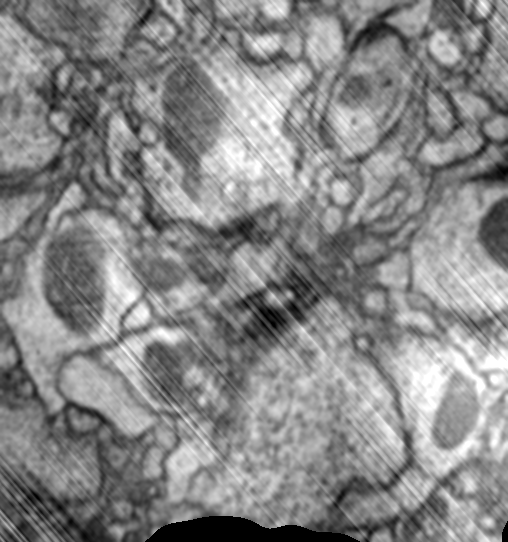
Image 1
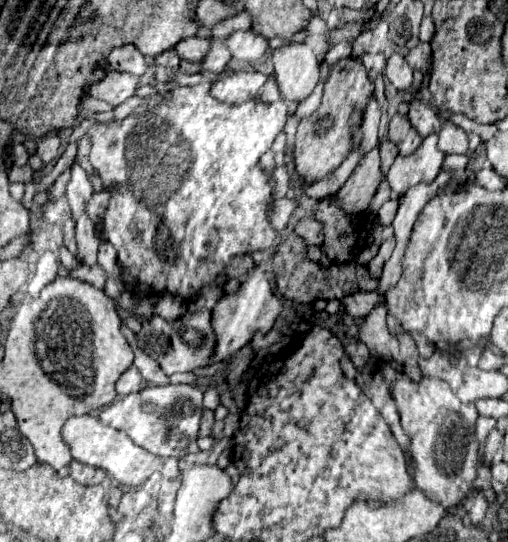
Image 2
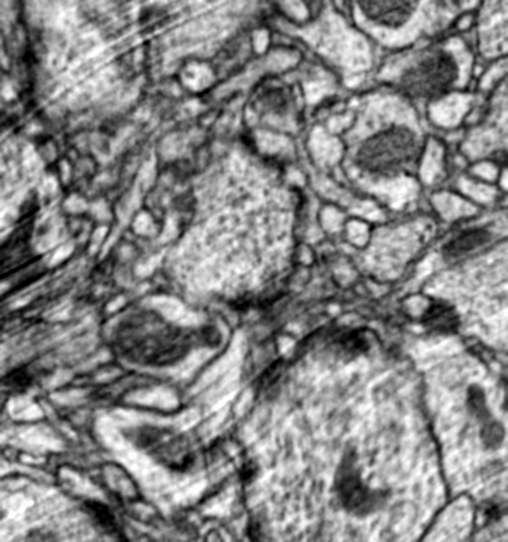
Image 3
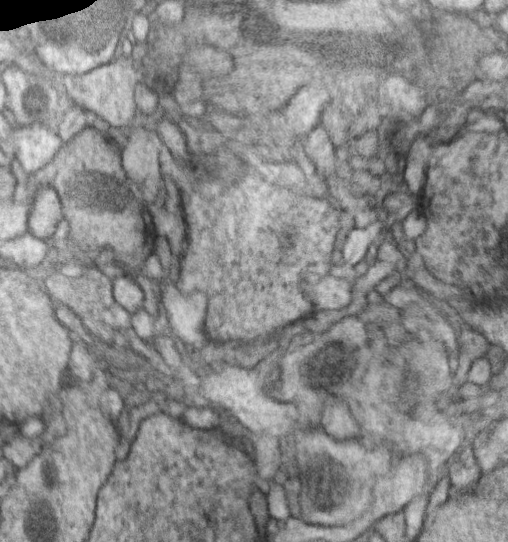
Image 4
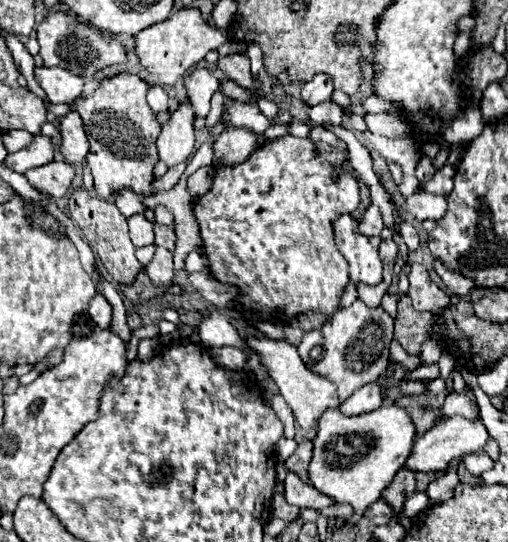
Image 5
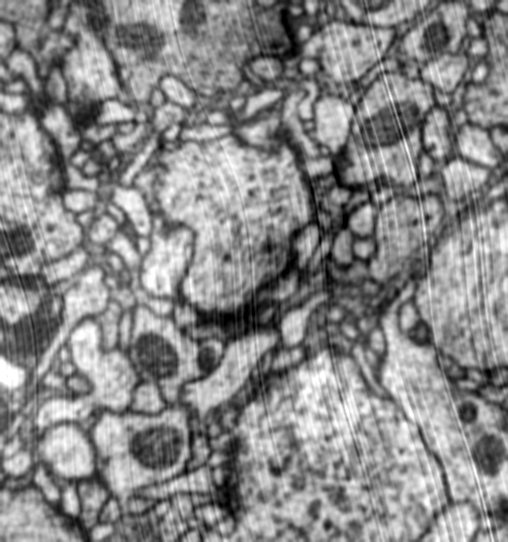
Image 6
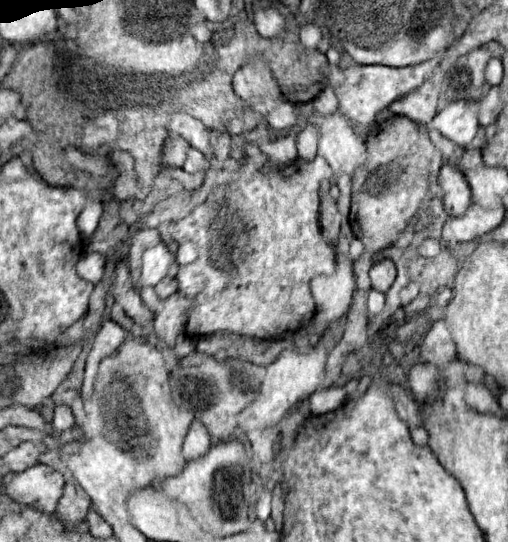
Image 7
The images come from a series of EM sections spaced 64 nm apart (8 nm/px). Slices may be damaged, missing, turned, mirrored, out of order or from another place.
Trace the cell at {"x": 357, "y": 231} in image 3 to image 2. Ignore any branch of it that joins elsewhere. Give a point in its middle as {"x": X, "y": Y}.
{"x": 309, "y": 228}

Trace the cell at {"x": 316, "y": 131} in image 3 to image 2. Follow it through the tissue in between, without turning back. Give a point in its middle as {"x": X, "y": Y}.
{"x": 296, "y": 69}

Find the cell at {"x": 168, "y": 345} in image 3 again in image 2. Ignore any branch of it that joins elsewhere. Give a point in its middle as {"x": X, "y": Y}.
{"x": 186, "y": 346}

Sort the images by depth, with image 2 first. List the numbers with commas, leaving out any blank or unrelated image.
2, 1, 7, 4, 6, 5, 3

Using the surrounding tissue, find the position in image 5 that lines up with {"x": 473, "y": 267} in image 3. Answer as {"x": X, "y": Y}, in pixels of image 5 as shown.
{"x": 43, "y": 255}

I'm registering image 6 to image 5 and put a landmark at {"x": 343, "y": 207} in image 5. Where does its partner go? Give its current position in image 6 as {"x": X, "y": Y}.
{"x": 180, "y": 210}

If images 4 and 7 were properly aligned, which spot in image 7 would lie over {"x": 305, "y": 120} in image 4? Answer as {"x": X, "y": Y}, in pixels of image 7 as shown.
{"x": 203, "y": 144}

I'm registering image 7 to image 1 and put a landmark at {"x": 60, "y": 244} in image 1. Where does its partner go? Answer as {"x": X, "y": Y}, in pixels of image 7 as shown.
{"x": 104, "y": 385}

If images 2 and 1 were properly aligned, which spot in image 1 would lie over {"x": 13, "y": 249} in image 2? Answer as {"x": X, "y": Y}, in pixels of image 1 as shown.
{"x": 41, "y": 173}

